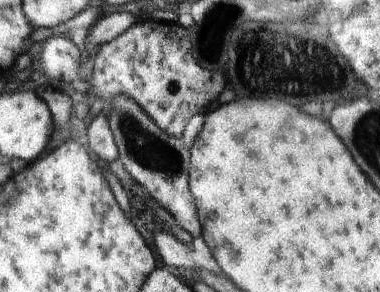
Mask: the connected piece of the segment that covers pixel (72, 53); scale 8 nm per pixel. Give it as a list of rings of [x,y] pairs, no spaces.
[[[54,36],[45,41],[39,58],[39,66],[45,70],[50,81],[75,82],[80,80],[81,56],[83,52],[71,38]]]

